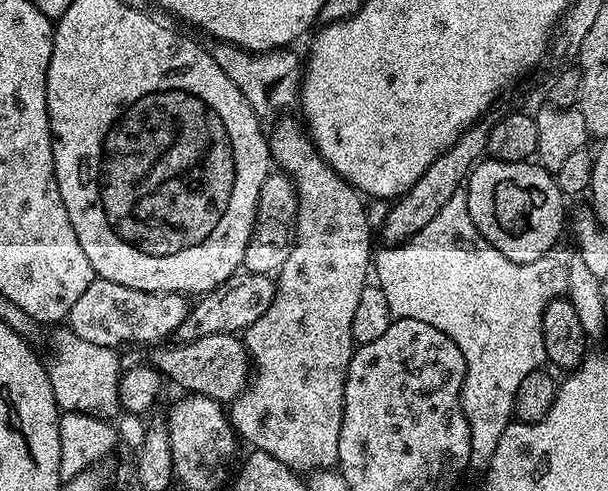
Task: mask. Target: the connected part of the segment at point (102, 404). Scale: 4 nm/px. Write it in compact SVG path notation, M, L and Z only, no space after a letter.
M68 326L57 327L53 332L56 332L52 336L56 357L52 361L49 359L46 367L56 405L60 407L61 413L77 412L96 416L99 420L115 421L115 416L121 415L122 412L119 402L119 382L122 373L120 352L115 348L86 342Z

